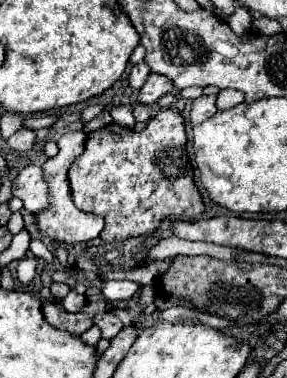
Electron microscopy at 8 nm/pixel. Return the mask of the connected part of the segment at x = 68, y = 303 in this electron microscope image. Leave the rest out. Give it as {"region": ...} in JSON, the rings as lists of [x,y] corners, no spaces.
{"region":[[[70,291],[70,293],[62,299],[64,309],[68,309],[70,313],[80,313],[80,309],[84,309],[84,303],[86,303],[86,297],[84,297],[84,295],[76,295],[74,291]]]}

